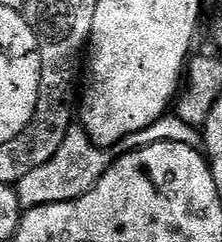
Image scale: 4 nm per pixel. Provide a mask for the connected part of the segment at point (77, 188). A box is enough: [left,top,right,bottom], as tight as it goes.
[16,114,204,210]

